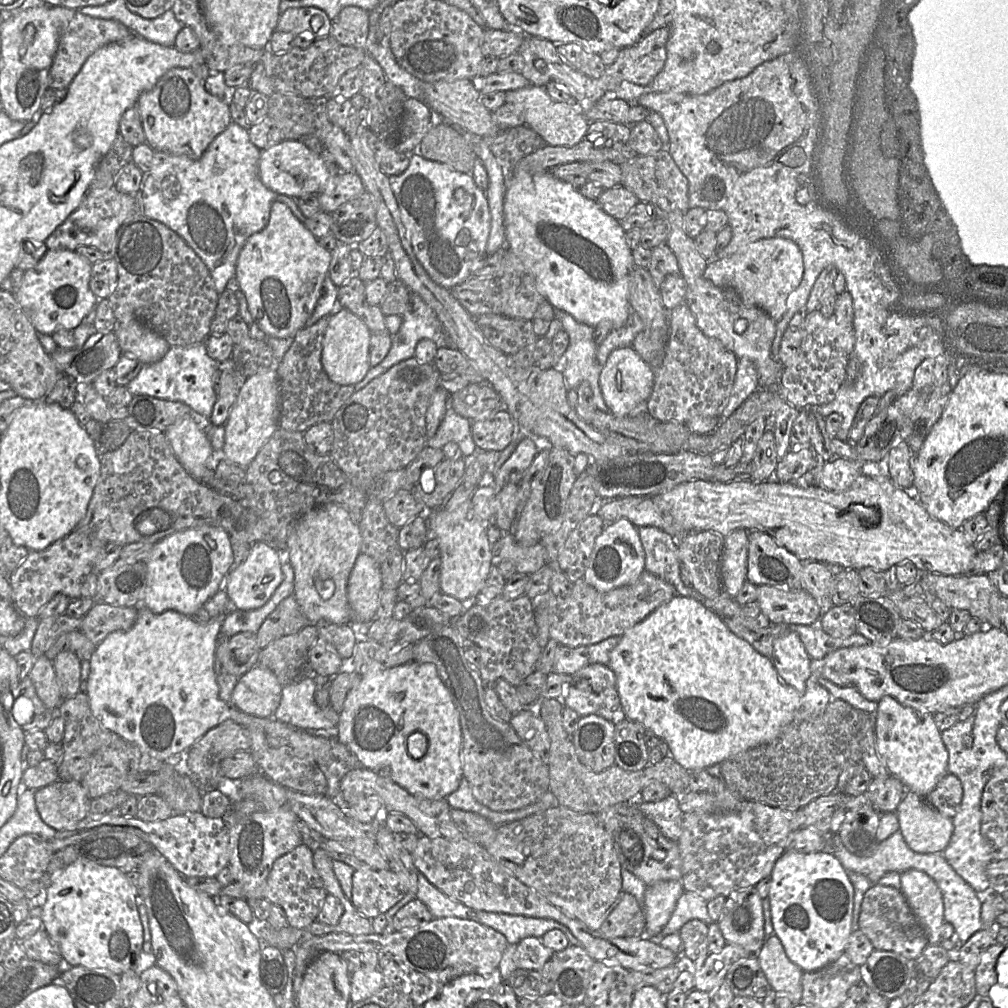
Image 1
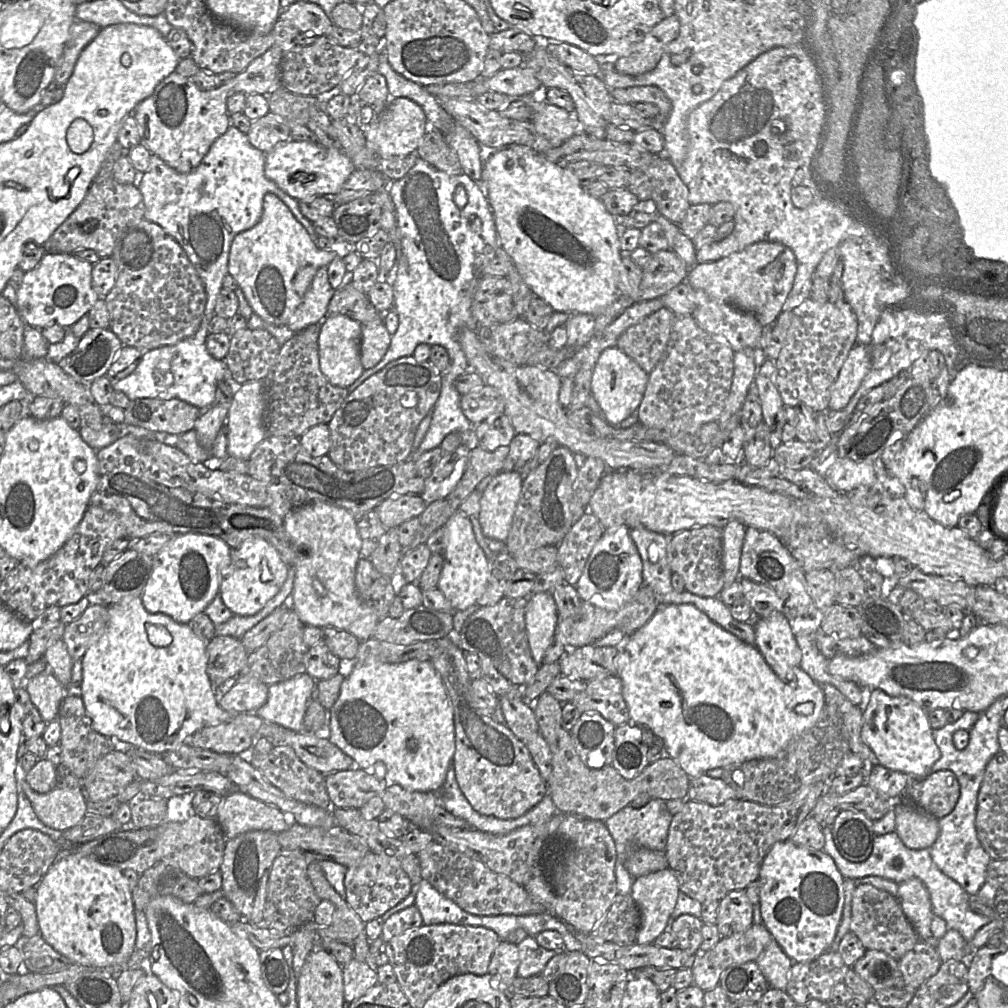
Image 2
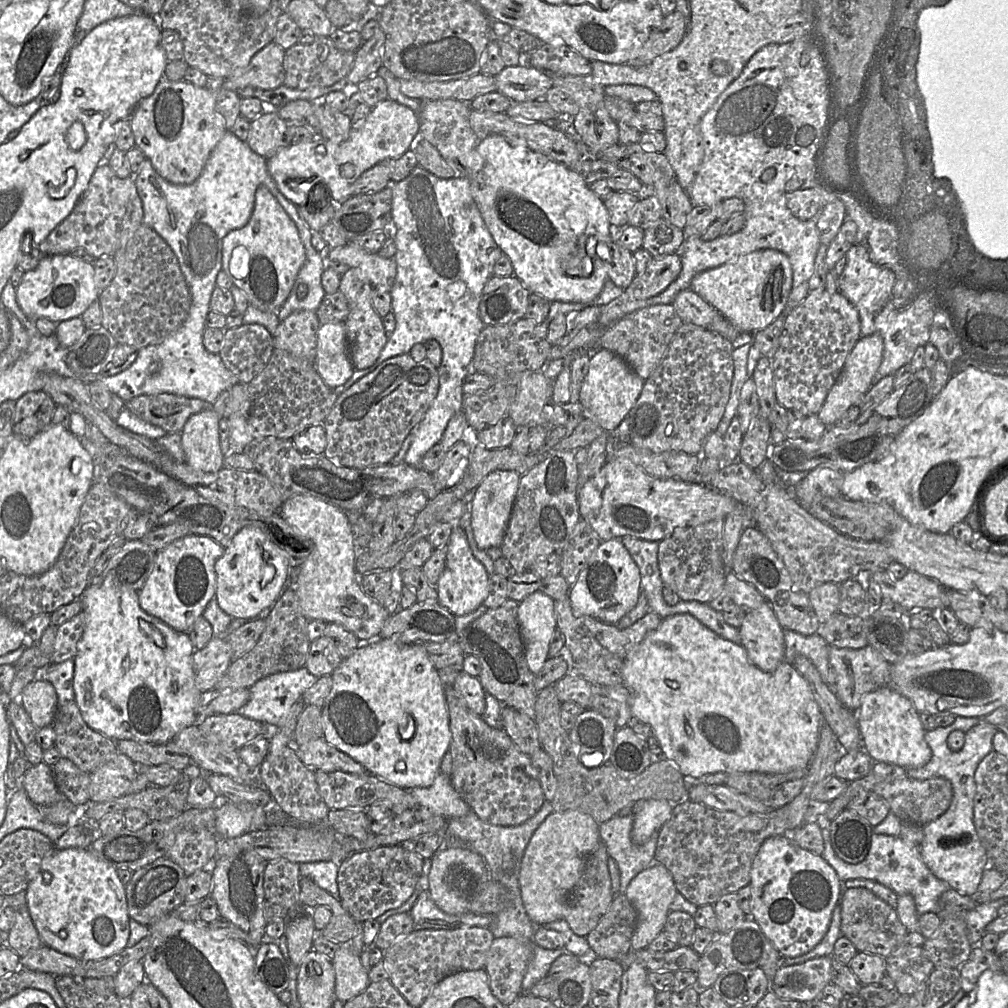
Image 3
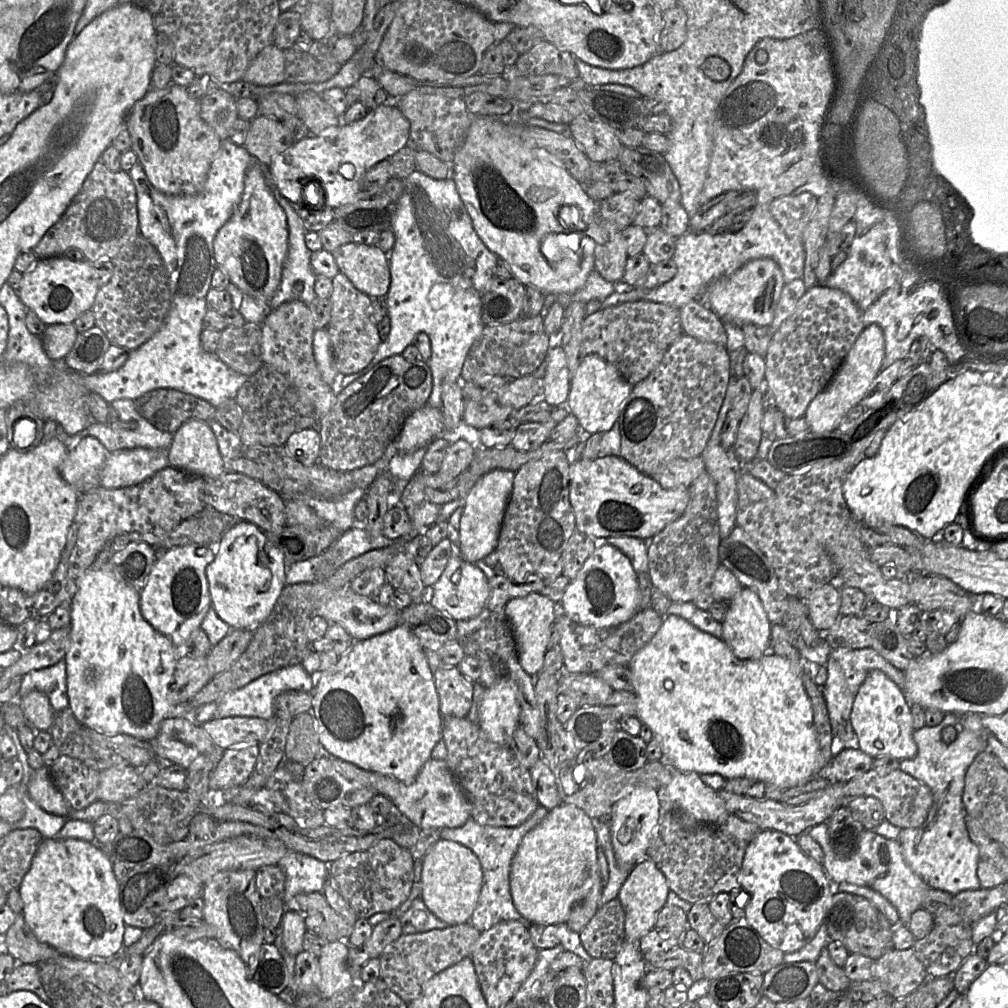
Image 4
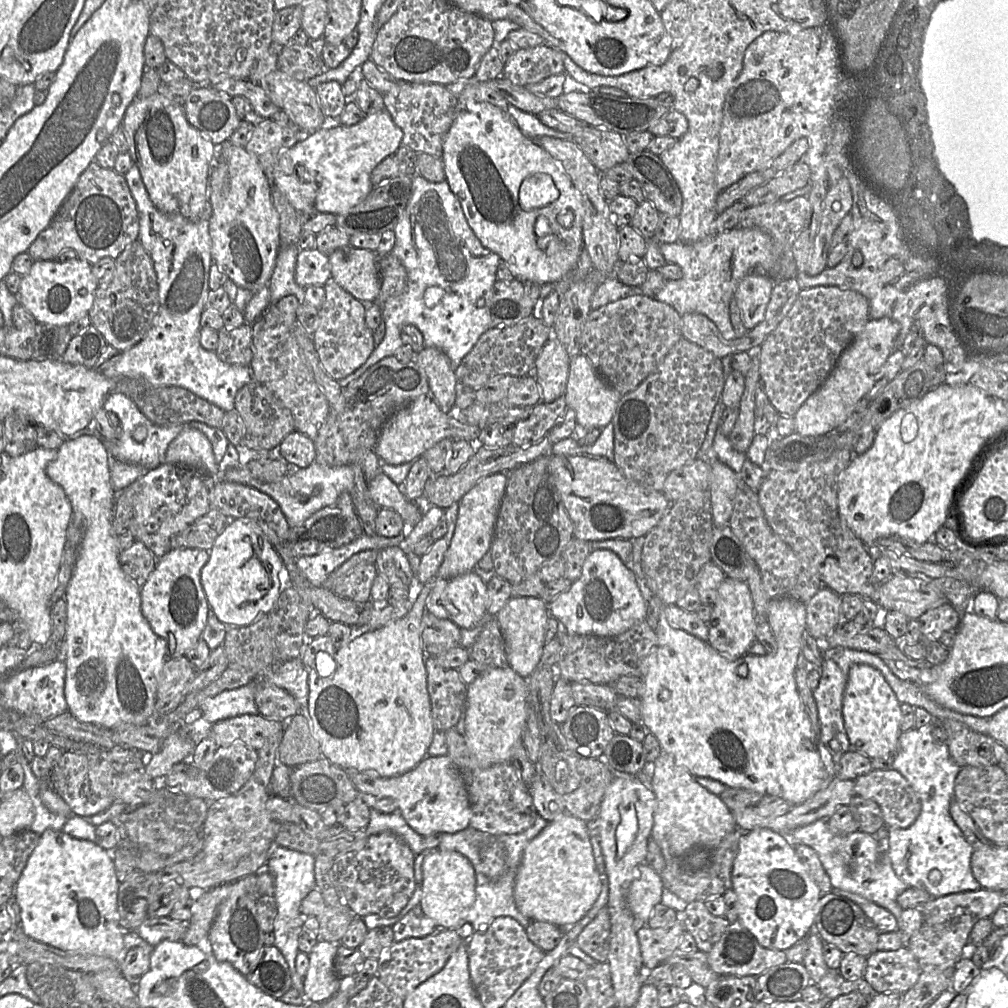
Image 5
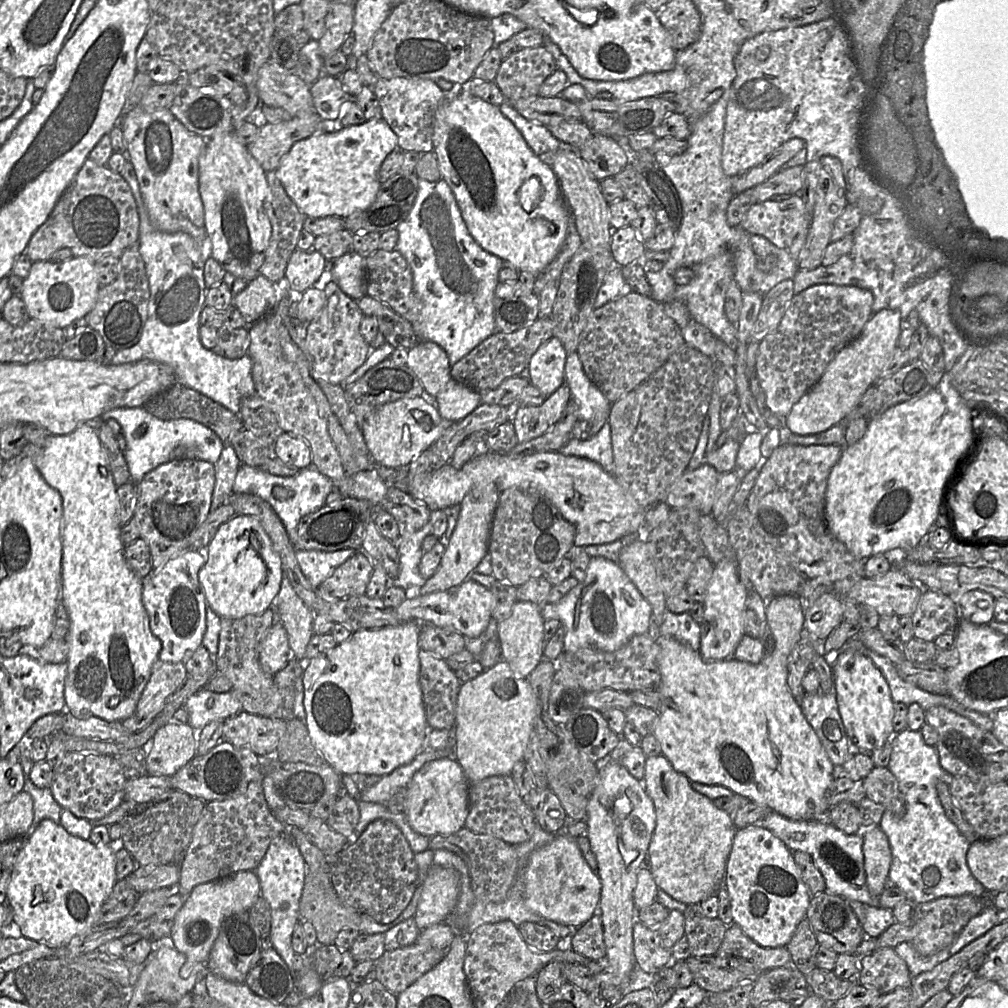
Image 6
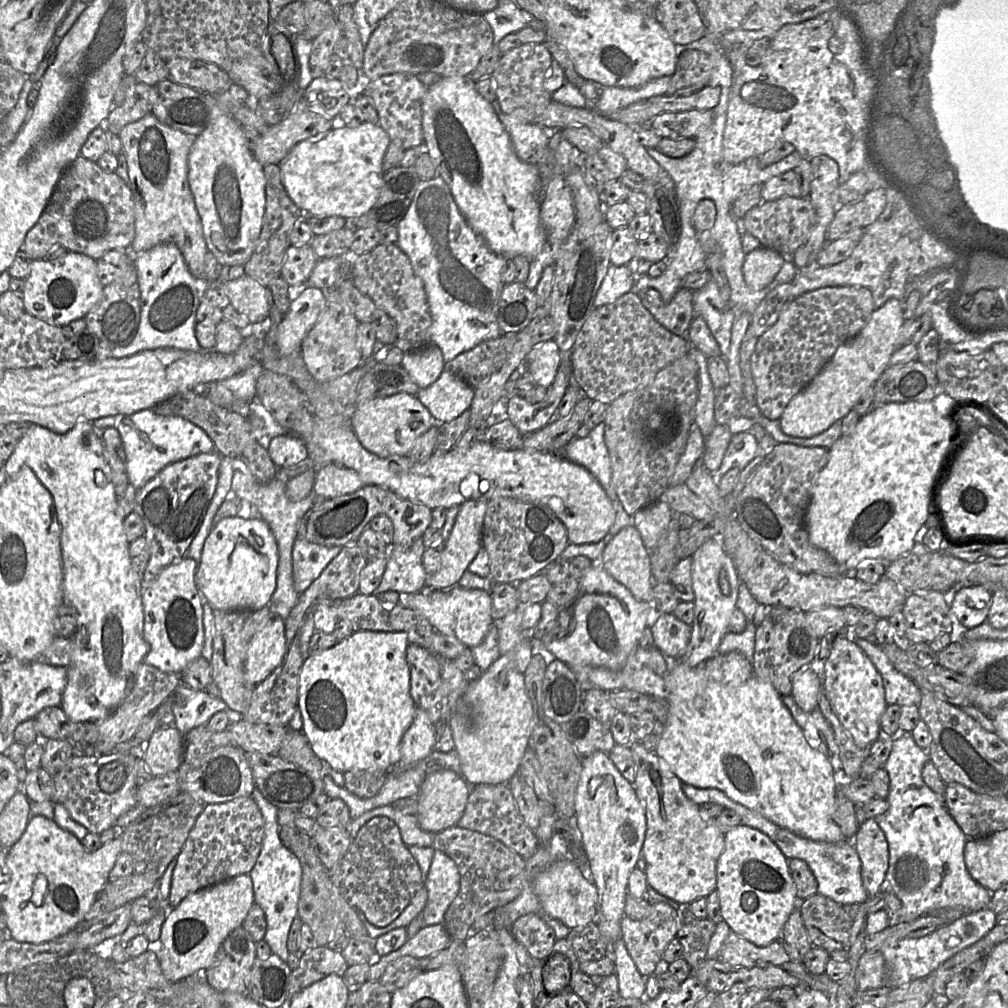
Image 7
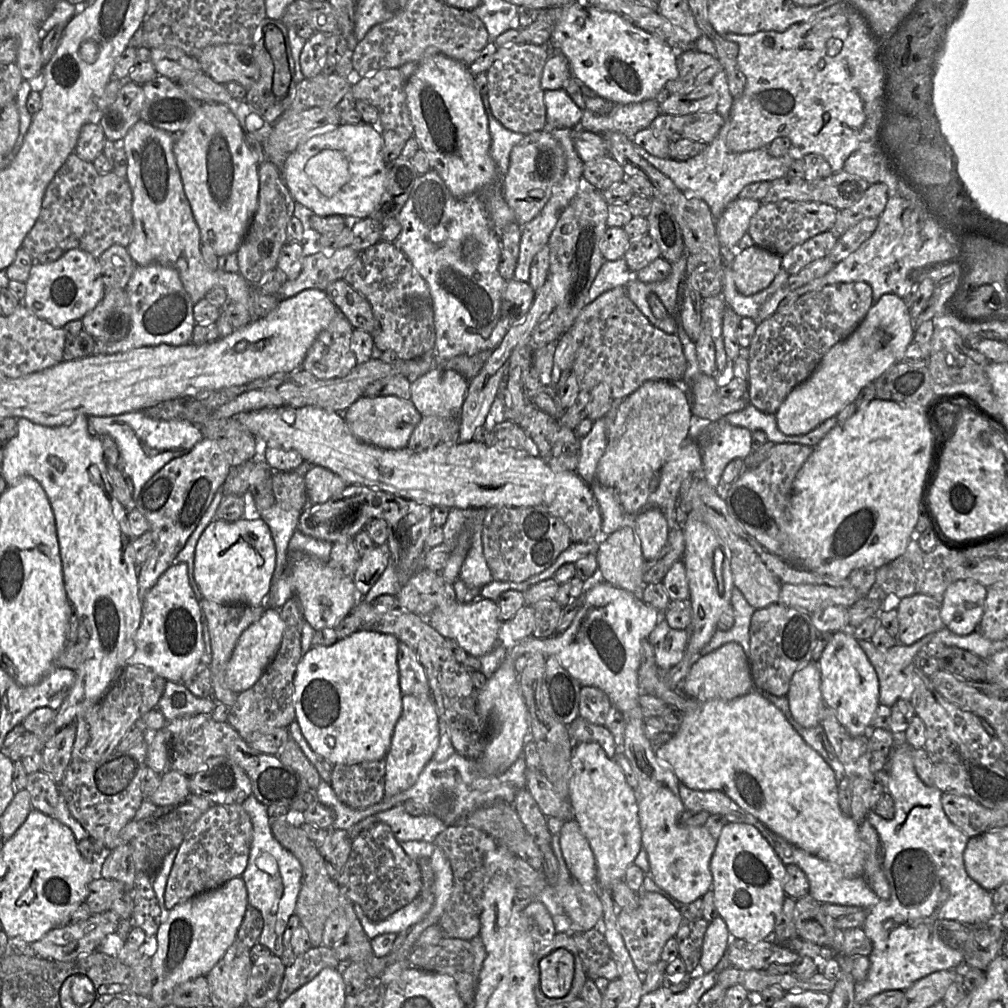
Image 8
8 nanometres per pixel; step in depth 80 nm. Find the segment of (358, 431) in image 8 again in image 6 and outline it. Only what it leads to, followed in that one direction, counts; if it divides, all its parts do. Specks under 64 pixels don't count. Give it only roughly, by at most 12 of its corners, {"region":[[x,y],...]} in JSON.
{"region":[[419,396],[375,408],[372,461],[407,466],[452,423]]}

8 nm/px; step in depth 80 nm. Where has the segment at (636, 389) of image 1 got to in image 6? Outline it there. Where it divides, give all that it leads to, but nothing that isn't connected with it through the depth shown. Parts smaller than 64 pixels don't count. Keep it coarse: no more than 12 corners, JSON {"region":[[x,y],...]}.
{"region":[[577,352],[565,363],[565,382],[589,422],[611,402],[588,378]]}

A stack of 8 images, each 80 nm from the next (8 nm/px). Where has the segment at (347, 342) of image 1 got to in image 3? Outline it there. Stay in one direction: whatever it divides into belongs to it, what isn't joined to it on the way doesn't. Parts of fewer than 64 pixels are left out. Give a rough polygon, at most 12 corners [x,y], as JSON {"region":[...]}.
{"region":[[343,322],[320,325],[314,365],[330,388],[356,369]]}

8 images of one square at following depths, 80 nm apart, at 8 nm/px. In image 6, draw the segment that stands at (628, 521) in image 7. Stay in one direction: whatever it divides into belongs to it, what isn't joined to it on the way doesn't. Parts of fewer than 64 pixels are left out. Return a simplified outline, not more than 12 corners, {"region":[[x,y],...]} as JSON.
{"region":[[611,426],[586,440],[572,437],[559,452],[599,463],[614,475]]}

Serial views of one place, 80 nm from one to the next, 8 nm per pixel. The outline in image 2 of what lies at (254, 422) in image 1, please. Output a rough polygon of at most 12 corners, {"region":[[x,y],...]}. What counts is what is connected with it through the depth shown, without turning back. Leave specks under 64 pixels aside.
{"region":[[262,380],[228,410],[228,454],[248,461],[266,438]]}

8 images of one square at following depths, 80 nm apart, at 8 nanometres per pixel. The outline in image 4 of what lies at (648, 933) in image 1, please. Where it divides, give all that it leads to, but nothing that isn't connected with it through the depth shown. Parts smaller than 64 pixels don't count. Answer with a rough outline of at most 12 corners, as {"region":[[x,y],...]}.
{"region":[[653,861],[633,867],[618,895],[625,936],[655,928],[669,891]]}

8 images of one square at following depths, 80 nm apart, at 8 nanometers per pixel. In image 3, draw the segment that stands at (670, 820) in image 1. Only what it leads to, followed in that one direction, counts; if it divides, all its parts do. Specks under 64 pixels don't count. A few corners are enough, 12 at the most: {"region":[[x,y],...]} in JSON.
{"region":[[633,816],[599,824],[601,841],[618,866],[625,893],[632,879],[654,864],[658,833],[631,840]]}

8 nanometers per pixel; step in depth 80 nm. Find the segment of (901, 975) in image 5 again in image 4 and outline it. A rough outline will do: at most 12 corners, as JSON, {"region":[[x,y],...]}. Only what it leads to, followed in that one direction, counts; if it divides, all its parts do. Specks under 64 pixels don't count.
{"region":[[913,948],[874,960],[873,980],[893,999],[929,977]]}

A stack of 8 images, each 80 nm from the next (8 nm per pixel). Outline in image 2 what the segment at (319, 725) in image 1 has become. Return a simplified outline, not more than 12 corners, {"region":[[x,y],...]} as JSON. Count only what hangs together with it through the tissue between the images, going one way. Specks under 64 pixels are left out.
{"region":[[305,671],[269,685],[256,714],[305,731],[317,682]]}

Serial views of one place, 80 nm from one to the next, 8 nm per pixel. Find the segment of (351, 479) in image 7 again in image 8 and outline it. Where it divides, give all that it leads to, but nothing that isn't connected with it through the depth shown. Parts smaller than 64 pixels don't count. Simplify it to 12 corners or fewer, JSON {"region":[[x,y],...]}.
{"region":[[312,466],[304,479],[309,504],[336,499],[348,486],[339,475]]}

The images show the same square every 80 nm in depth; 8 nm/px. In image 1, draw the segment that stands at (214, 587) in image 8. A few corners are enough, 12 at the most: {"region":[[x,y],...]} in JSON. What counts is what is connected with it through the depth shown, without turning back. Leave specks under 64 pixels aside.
{"region":[[265,542],[228,573],[238,610],[265,605],[281,585],[283,555]]}

